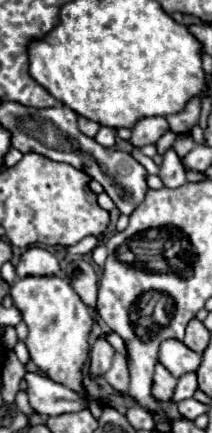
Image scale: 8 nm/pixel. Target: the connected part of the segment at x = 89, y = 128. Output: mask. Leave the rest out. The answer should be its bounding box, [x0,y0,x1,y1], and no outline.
[78,117,100,137]

